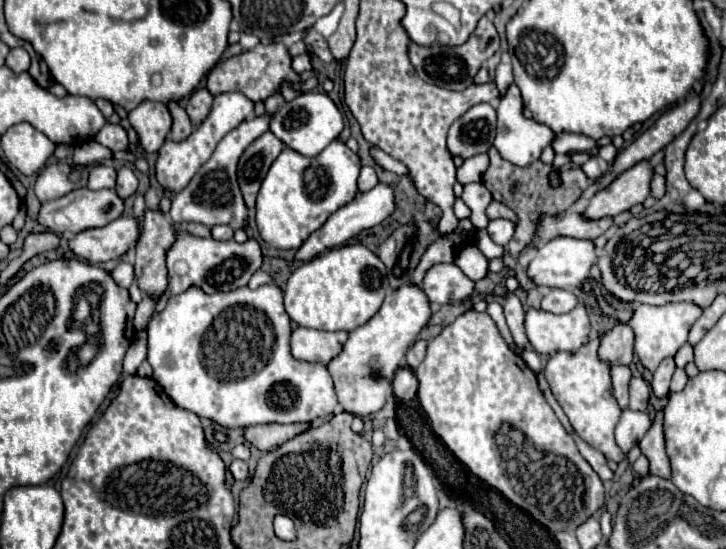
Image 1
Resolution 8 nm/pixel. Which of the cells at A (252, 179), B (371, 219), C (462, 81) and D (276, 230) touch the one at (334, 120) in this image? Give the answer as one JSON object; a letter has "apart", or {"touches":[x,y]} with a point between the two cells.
{"A":{"touches":[276,137]},"B":"apart","C":"apart","D":{"touches":[306,155]}}

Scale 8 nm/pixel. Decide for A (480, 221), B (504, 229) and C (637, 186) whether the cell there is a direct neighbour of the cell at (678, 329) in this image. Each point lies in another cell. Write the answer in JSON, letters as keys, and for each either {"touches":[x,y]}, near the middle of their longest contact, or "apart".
{"A":"apart","B":"apart","C":"apart"}

